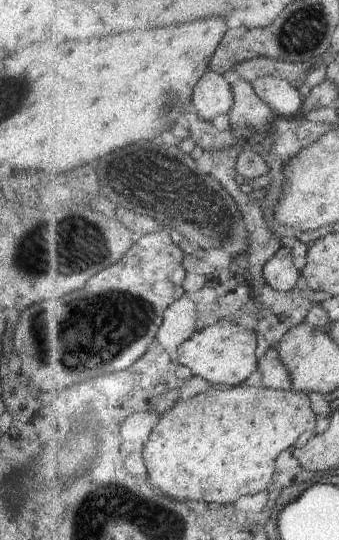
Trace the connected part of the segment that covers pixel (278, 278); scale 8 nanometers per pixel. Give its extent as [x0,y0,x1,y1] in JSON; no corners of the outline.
[263,246,302,292]

